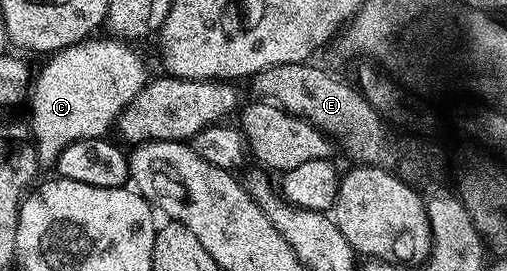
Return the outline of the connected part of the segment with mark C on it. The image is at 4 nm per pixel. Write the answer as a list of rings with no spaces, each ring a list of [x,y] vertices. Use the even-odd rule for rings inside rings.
[[[88,37],[81,43],[74,43],[54,52],[51,59],[40,71],[36,70],[29,88],[29,104],[31,103],[31,123],[29,135],[35,144],[35,152],[43,165],[54,164],[59,154],[73,141],[82,139],[102,139],[107,130],[114,128],[119,122],[119,115],[141,93],[149,80],[147,67],[143,59],[134,51],[130,42],[106,37]]]

